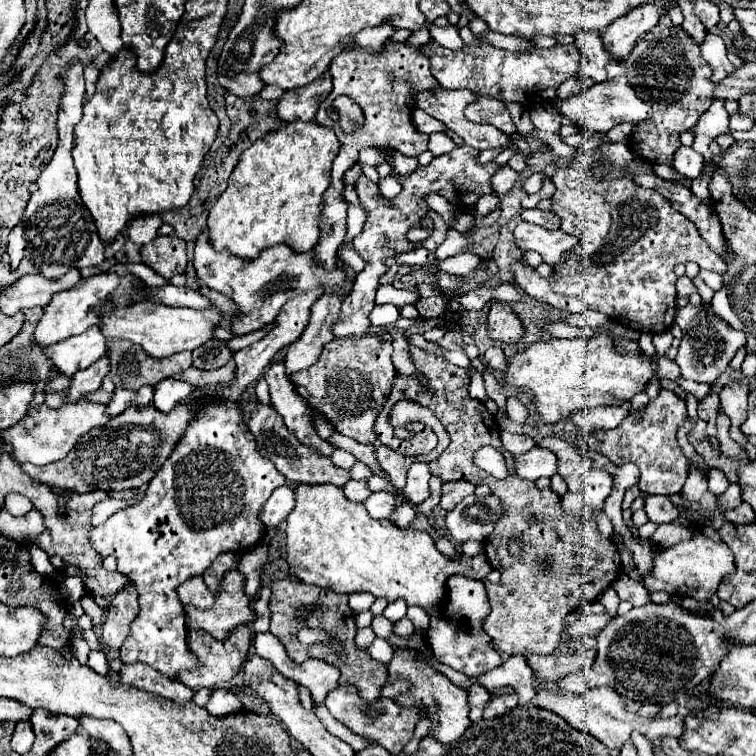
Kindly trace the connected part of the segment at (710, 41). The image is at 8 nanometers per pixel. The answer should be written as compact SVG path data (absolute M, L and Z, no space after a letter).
M706 34L706 40L702 42L700 48L702 48L702 56L708 60L708 64L714 70L712 82L714 82L714 86L718 86L722 82L722 78L726 78L728 74L734 72L734 66L726 58L726 52L728 52L726 44L724 44L724 40L720 36Z

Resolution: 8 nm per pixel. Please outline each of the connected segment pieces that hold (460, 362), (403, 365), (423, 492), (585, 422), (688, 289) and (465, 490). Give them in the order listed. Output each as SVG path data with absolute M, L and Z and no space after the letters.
M446 350L442 356L444 356L446 362L456 364L456 366L460 366L460 368L464 368L464 370L470 370L470 368L472 368L468 356L466 356L462 350Z
M402 332L394 334L392 346L394 346L394 352L392 352L394 366L398 368L398 372L412 376L416 372L416 366L414 366L414 362L408 356L408 344L406 344L406 338L404 338Z
M416 462L410 466L408 470L408 482L404 486L404 494L408 496L410 504L420 504L424 502L428 496L430 496L430 490L428 490L428 480L430 480L430 470L428 470L428 464L424 462Z
M624 402L620 406L598 406L598 408L590 408L590 410L580 410L576 414L572 414L568 420L572 424L576 424L578 430L592 434L596 430L612 430L616 428L630 410L630 402Z
M680 276L676 280L676 290L678 290L678 296L690 296L696 292L696 288L688 276Z
M456 480L456 482L444 482L442 484L442 500L440 500L440 508L444 512L450 512L462 498L466 498L468 494L474 492L474 484L464 482L464 480Z

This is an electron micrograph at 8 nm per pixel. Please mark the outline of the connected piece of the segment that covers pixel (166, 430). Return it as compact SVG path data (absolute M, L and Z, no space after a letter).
M196 402L178 404L172 408L170 414L164 414L154 406L128 408L124 410L124 414L112 418L106 426L94 428L92 430L94 438L76 444L64 460L48 466L24 464L22 470L34 480L48 484L56 492L64 490L84 494L92 490L112 492L112 490L140 488L156 474L156 470L170 456L170 452L182 438L196 406L198 406Z

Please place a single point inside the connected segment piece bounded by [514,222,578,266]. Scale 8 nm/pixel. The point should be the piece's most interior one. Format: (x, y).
(551, 244)

